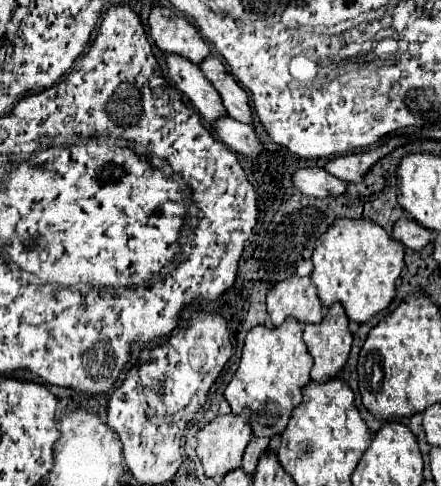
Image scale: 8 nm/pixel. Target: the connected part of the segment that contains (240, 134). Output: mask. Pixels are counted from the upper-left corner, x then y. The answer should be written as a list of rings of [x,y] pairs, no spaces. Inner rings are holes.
[[[223,115],[213,123],[213,129],[217,133],[217,139],[233,151],[239,151],[245,155],[257,155],[261,151],[261,145],[253,133],[253,127],[247,123],[241,123],[229,115]]]

